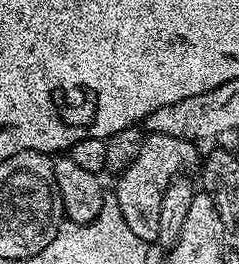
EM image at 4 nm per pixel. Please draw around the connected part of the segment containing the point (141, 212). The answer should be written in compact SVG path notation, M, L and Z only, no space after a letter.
M148 134L142 144L142 152L138 152L134 164L126 167L117 177L120 179L116 182L114 193L118 200L118 208L122 212L122 220L126 220L130 232L134 232L138 240L149 244L157 241L159 205L162 204L163 194L168 185L186 172L183 170L197 165L196 150L198 146L195 142L178 140L174 136Z

